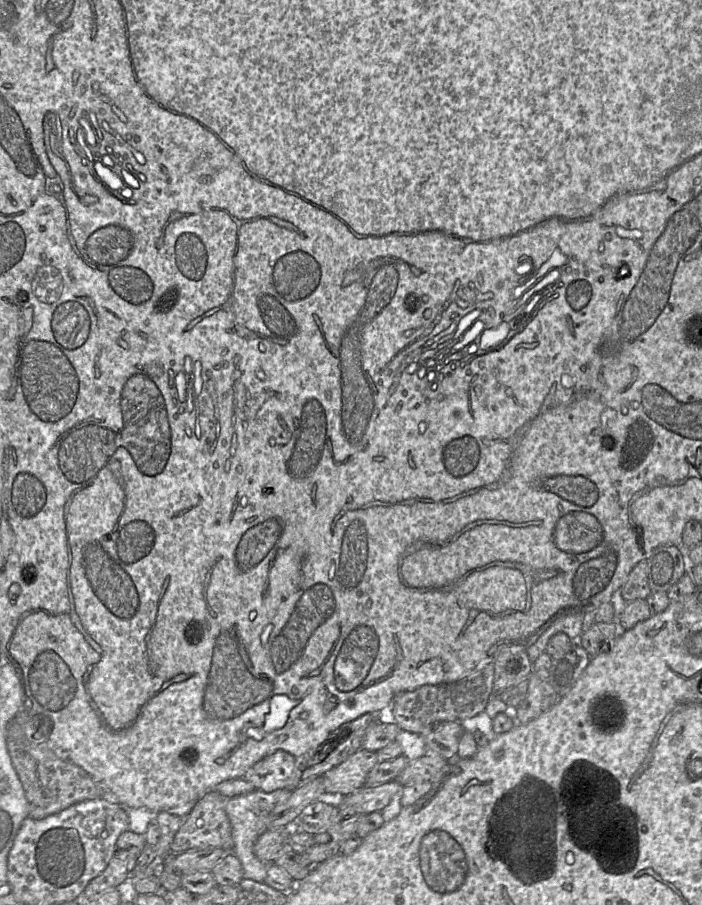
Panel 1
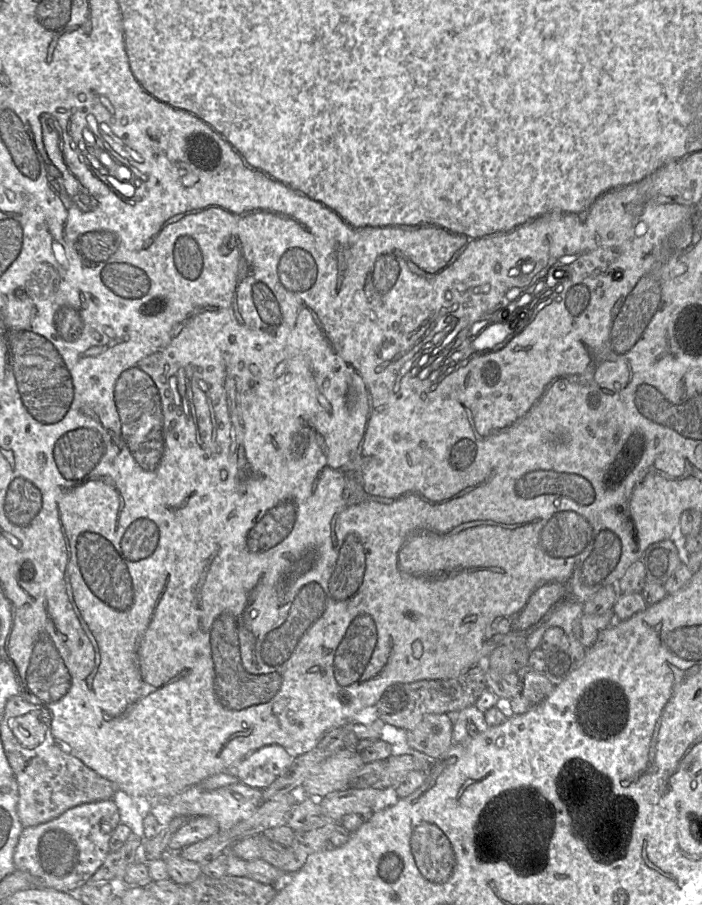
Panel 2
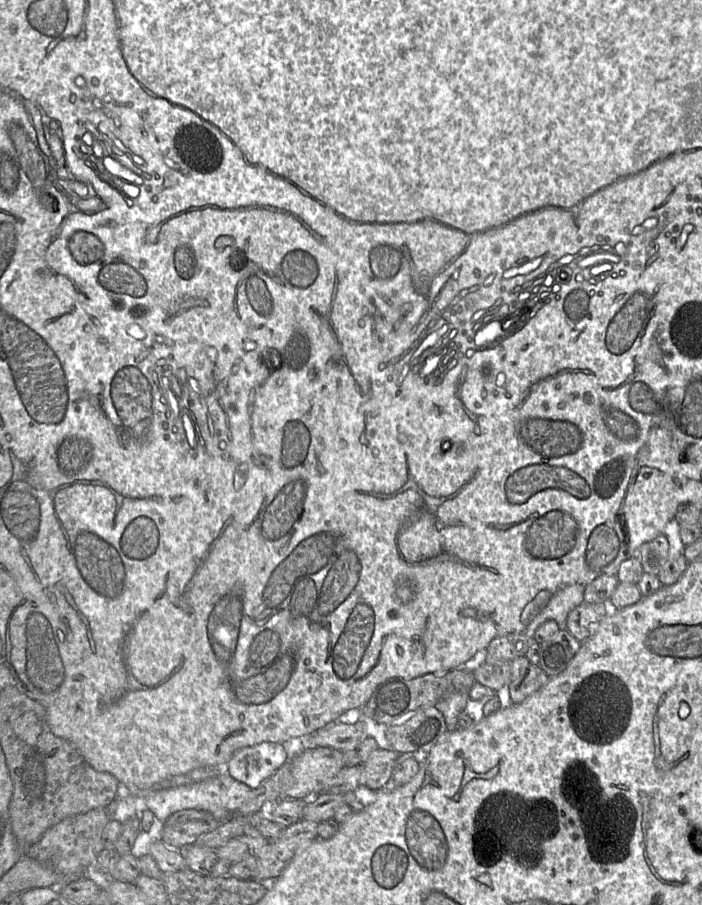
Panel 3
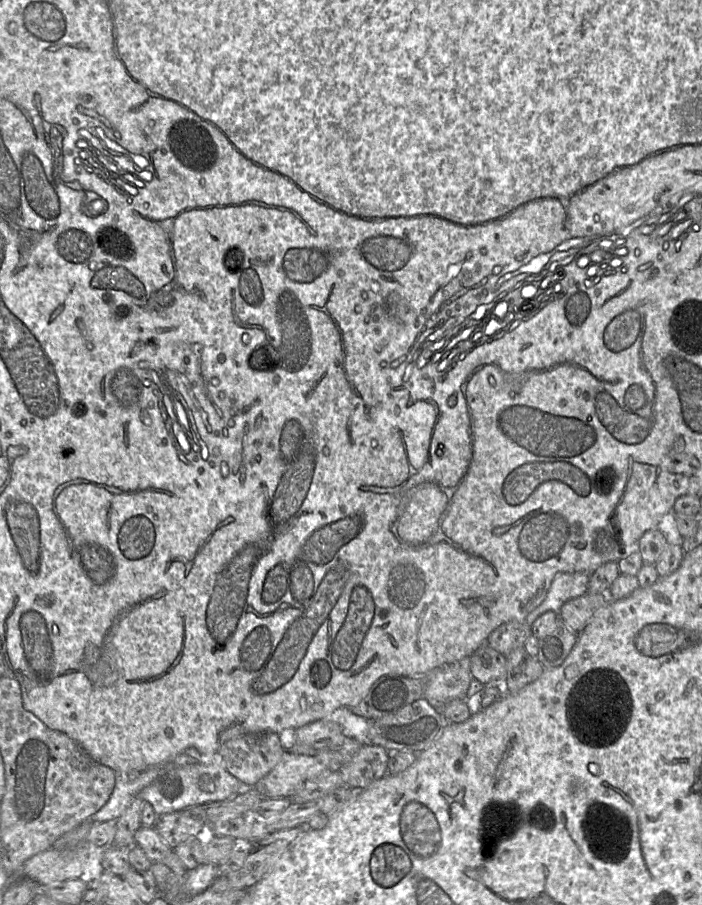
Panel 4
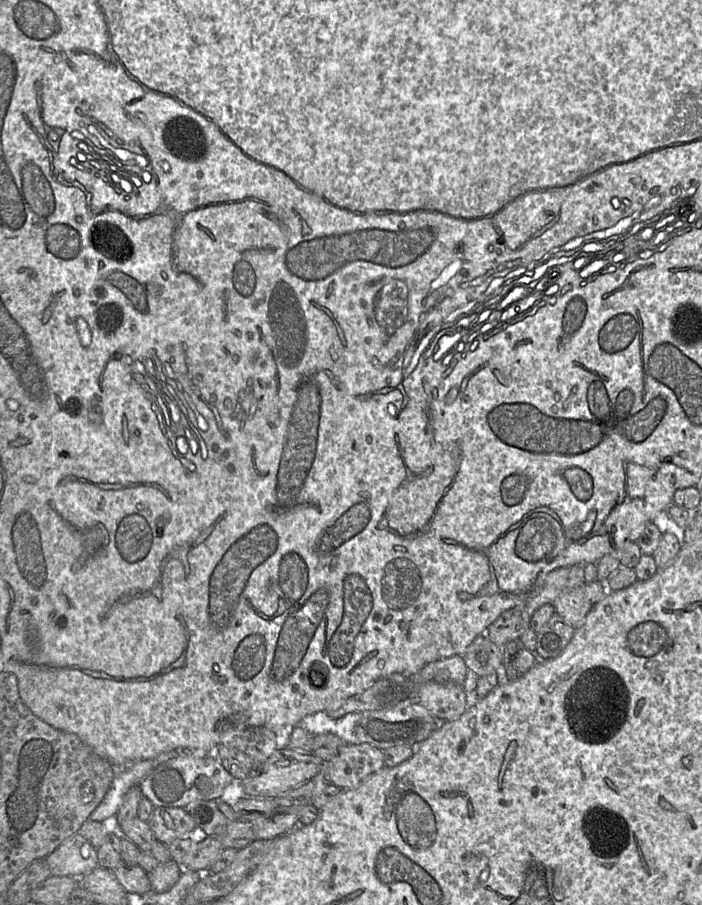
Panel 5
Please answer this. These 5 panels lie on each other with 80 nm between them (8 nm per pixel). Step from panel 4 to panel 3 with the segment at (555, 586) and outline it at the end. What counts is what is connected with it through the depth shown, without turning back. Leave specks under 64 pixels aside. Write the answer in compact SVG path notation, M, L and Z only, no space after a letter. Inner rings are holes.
M570 584L561 587L550 599L546 607L531 621L525 629L530 641L534 640L537 628L548 620L557 622L560 629L566 628L567 616L571 610L584 602L584 585Z

